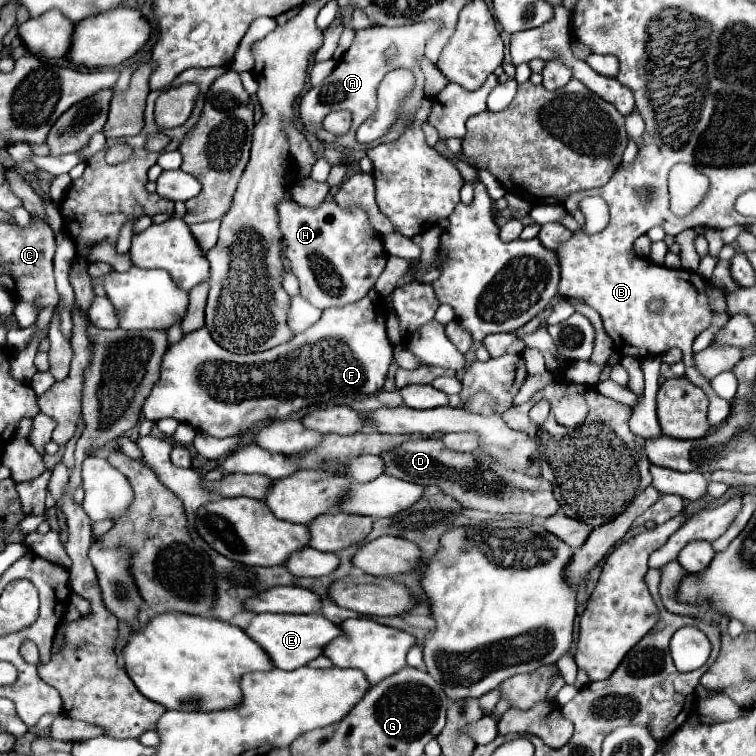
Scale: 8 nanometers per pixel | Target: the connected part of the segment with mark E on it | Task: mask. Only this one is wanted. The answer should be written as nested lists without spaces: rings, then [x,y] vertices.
[[[256,614],[246,628],[246,634],[256,640],[272,658],[272,664],[280,670],[296,670],[306,666],[310,660],[318,658],[322,650],[338,636],[342,630],[338,624],[326,620],[320,614]]]

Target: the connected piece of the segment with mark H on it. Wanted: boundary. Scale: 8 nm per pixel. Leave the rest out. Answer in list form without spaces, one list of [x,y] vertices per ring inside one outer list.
[[[328,198],[316,210],[286,200],[278,206],[278,214],[280,214],[280,230],[284,234],[284,254],[292,264],[292,272],[300,280],[300,294],[316,308],[326,310],[362,300],[374,286],[376,278],[384,272],[388,256],[384,252],[380,234],[370,226],[364,210],[358,208],[344,210],[332,198]]]

